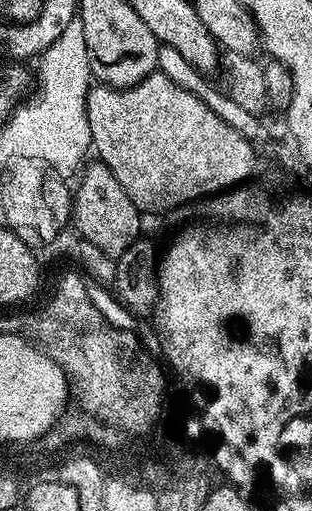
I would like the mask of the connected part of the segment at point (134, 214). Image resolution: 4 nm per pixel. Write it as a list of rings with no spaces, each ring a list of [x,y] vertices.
[[[93,163],[87,166],[78,188],[76,184],[72,196],[72,224],[78,227],[77,235],[81,239],[92,242],[92,246],[104,250],[104,254],[117,258],[128,250],[128,246],[132,246],[134,240],[139,239],[143,217],[132,198],[128,198],[124,186],[116,182],[112,170],[108,170],[104,163]]]

